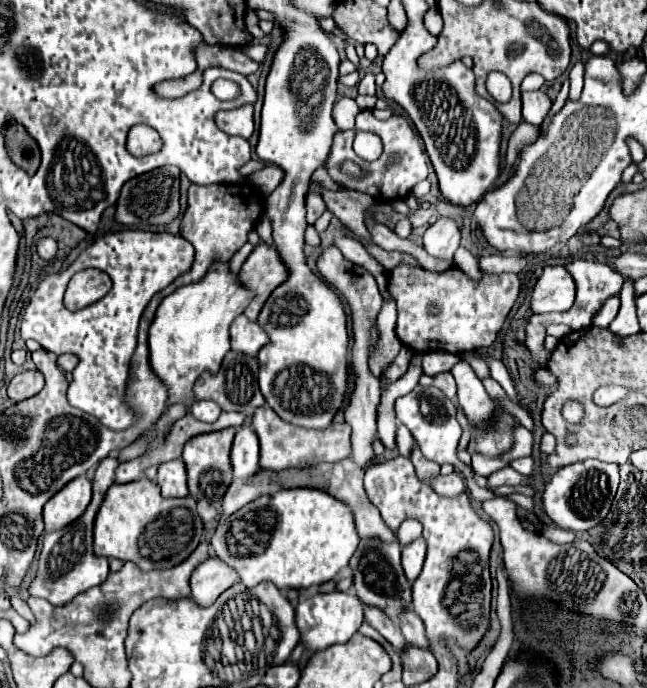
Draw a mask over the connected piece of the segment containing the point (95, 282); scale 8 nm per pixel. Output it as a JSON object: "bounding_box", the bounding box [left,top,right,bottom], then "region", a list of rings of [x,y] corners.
{"bounding_box":[64,269,112,311],"region":[[[86,269],[76,273],[66,289],[64,295],[64,305],[70,311],[78,311],[84,309],[88,305],[92,305],[94,301],[102,299],[110,291],[112,287],[112,279],[98,271],[98,269]]]}

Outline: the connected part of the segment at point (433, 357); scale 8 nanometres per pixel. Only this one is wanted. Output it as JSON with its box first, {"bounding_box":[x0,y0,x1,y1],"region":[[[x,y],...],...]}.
{"bounding_box":[422,351,458,375],"region":[[[432,351],[426,353],[422,358],[422,370],[424,374],[436,375],[436,373],[442,373],[442,371],[450,371],[452,365],[458,363],[458,355],[452,355],[452,353],[446,353],[446,351]]]}

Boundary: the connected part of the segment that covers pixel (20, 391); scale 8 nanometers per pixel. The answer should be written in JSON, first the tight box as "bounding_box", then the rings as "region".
{"bounding_box":[8,369,44,401],"region":[[[38,369],[32,371],[22,371],[18,373],[10,385],[8,385],[8,397],[12,401],[22,401],[28,397],[34,397],[36,393],[40,393],[44,387],[44,375]]]}

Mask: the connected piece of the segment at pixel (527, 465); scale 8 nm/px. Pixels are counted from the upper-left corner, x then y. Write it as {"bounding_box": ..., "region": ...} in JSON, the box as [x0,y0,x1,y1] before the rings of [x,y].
{"bounding_box":[510,457,534,475],"region":[[[532,457],[514,459],[514,461],[510,461],[510,465],[512,465],[518,473],[522,473],[522,475],[530,475],[530,473],[532,473],[532,469],[534,469],[534,461],[532,461]]]}

